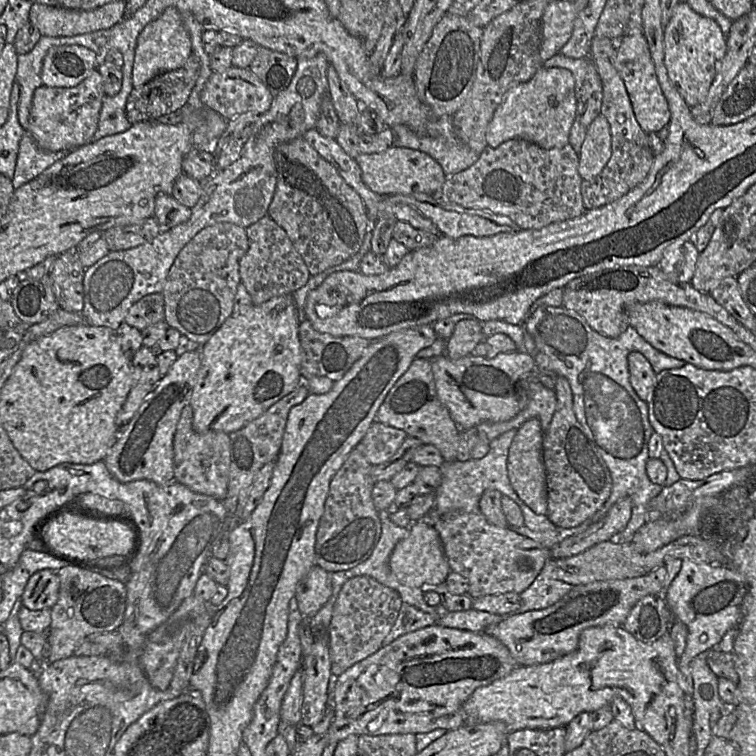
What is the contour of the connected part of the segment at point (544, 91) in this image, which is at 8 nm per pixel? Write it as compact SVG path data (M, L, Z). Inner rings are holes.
M542 66L525 83L509 89L497 107L486 131L489 147L498 147L510 139L523 139L542 148L561 148L569 144L570 130L577 116L575 79L564 68Z

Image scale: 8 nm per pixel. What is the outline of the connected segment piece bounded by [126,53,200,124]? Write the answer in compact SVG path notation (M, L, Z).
M191 54L186 63L172 71L157 75L139 88L134 88L126 102L126 117L132 124L141 121L156 121L159 117L183 108L196 84L200 72L200 61Z

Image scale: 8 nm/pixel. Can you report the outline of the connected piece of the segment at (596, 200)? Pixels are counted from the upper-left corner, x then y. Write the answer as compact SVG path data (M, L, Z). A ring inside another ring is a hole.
M593 37L590 59L595 64L602 83L603 97L600 115L604 116L610 125L612 154L598 176L582 182L581 194L586 210L605 206L629 193L647 177L655 161L648 134L641 128L635 117L624 82L617 71L616 56L616 40Z

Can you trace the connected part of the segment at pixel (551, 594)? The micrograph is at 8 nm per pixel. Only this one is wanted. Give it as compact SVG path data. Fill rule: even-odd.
M557 559L546 561L533 583L520 594L521 605L516 613L547 608L570 592L571 584L553 578L556 563Z

